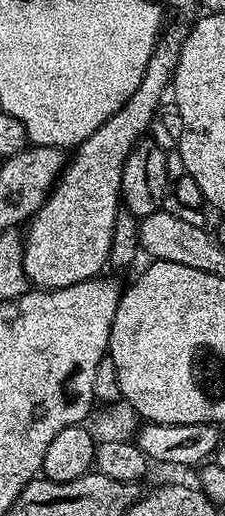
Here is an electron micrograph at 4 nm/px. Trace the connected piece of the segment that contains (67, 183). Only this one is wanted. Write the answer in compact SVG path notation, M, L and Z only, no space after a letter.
M173 26L160 33L147 72L139 80L139 88L131 94L127 104L115 112L98 128L81 141L72 151L61 177L49 199L27 223L24 231L25 271L30 283L42 290L67 288L71 284L98 277L106 269L111 252L111 232L115 232L115 212L121 201L121 173L127 156L140 139L150 133L149 125L160 104L171 90L173 73L183 52L189 26Z

